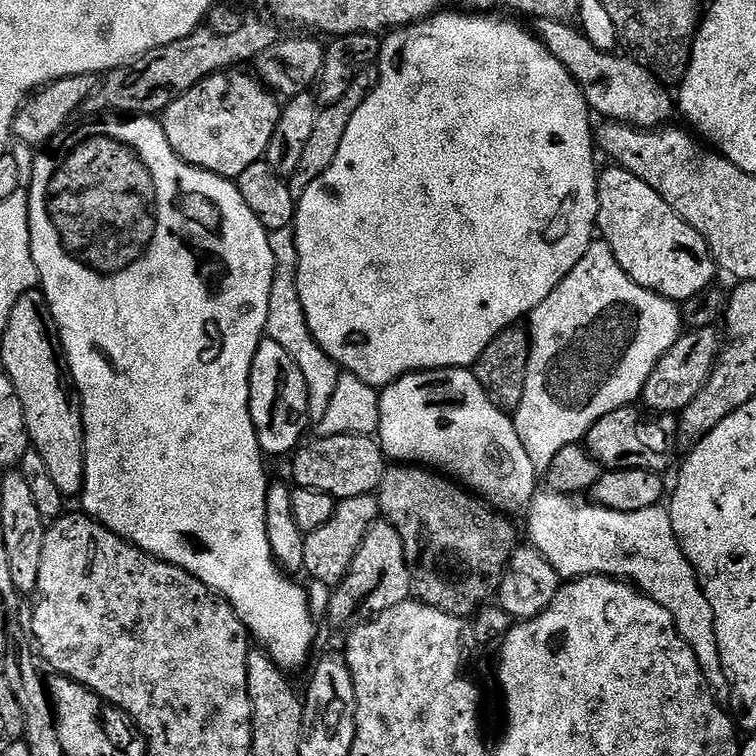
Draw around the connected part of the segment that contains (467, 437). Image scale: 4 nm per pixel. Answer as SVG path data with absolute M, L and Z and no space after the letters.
M439 368L438 370L426 370L425 372L408 372L402 378L398 378L393 384L389 384L387 388L380 392L378 439L380 448L389 461L403 462L408 466L427 466L429 469L459 482L467 491L475 494L485 504L495 508L501 514L513 514L512 512L527 513L532 504L532 499L537 494L536 476L538 476L538 470L534 466L530 454L526 454L526 446L522 446L522 438L518 438L515 419L509 413L498 410L498 406L494 406L494 402L490 402L490 398L486 398L486 390L482 390L475 371L466 368Z

